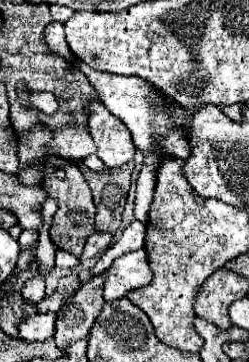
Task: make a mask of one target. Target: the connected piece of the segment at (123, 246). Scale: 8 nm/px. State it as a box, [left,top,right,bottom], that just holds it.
[92,221,146,275]

